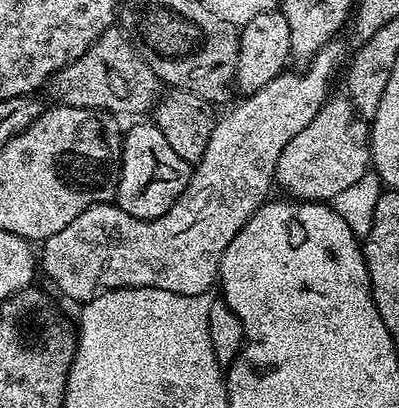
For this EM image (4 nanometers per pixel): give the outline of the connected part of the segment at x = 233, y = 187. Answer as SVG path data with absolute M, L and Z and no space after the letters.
M339 39L328 42L327 45L321 47L311 60L306 62L305 67L300 73L291 73L292 71L284 71L279 76L273 78L269 83L265 83L265 87L261 87L261 91L256 93L248 93L242 98L240 105L235 105L227 114L220 116L213 127L213 135L209 135L209 147L205 147L205 155L194 166L191 174L191 181L185 187L185 191L177 199L177 203L173 203L173 207L169 207L169 211L165 211L165 215L161 215L157 219L137 219L133 215L129 215L124 209L119 208L118 204L108 203L105 205L94 205L88 209L83 209L81 215L77 215L77 219L73 219L73 223L69 223L69 227L57 231L57 235L53 235L48 241L42 242L43 257L41 253L41 269L47 272L47 277L68 297L71 301L79 301L78 303L86 303L92 297L99 296L100 293L106 293L109 289L136 289L137 287L153 287L161 291L173 291L177 295L201 295L208 292L219 280L219 268L221 267L221 259L225 255L225 247L229 247L229 243L233 243L233 235L237 235L237 231L241 231L241 227L245 227L245 223L256 211L260 205L272 196L271 189L275 185L275 168L277 167L277 159L281 159L281 151L285 151L285 143L289 143L289 139L293 139L293 135L297 135L300 131L312 121L313 115L317 115L319 108L329 99L331 87L331 76L335 73L335 68L344 60L343 45Z

